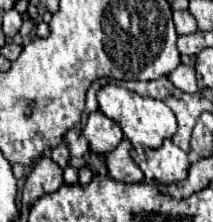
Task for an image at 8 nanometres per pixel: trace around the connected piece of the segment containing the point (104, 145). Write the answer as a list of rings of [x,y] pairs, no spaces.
[[[95,111],[95,113],[89,113],[87,125],[83,127],[83,137],[87,139],[89,149],[93,149],[95,153],[107,155],[119,145],[119,141],[123,139],[123,133],[115,121],[107,119],[101,111]]]

